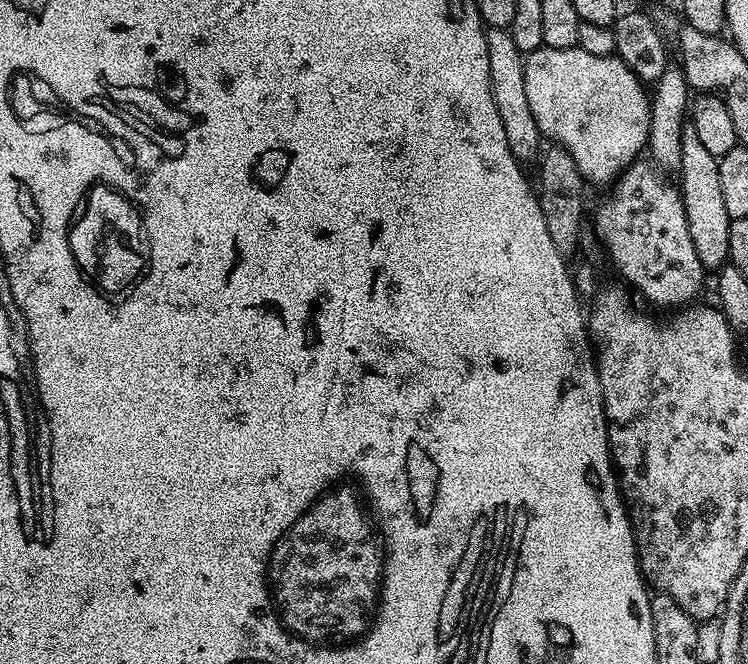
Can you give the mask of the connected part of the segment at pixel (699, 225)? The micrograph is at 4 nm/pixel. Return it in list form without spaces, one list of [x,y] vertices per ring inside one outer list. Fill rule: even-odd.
[[[685,130],[682,134],[682,162],[678,169],[678,187],[680,197],[684,200],[686,210],[686,226],[690,226],[690,239],[694,242],[694,250],[698,250],[698,258],[704,263],[705,269],[718,270],[728,259],[728,247],[730,246],[730,222],[732,221],[726,214],[726,205],[722,199],[722,185],[718,179],[718,166],[720,161],[706,146],[702,146],[702,141],[698,139],[698,134],[691,130]]]

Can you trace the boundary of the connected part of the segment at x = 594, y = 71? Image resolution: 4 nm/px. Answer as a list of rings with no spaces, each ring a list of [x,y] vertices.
[[[579,46],[575,48],[546,48],[527,53],[524,62],[526,98],[530,102],[530,114],[538,126],[541,137],[548,136],[553,145],[564,148],[574,158],[581,176],[589,185],[607,185],[625,166],[645,151],[650,130],[649,93],[645,85],[622,62],[619,56],[586,54]]]

